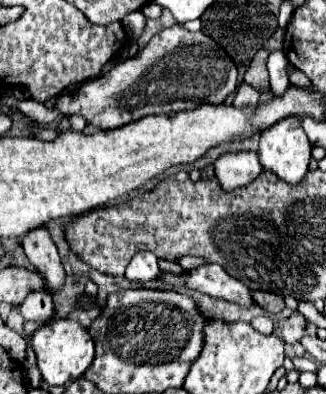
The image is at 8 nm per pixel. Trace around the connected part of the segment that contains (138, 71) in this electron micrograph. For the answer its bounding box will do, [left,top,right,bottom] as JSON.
[57,24,237,130]

